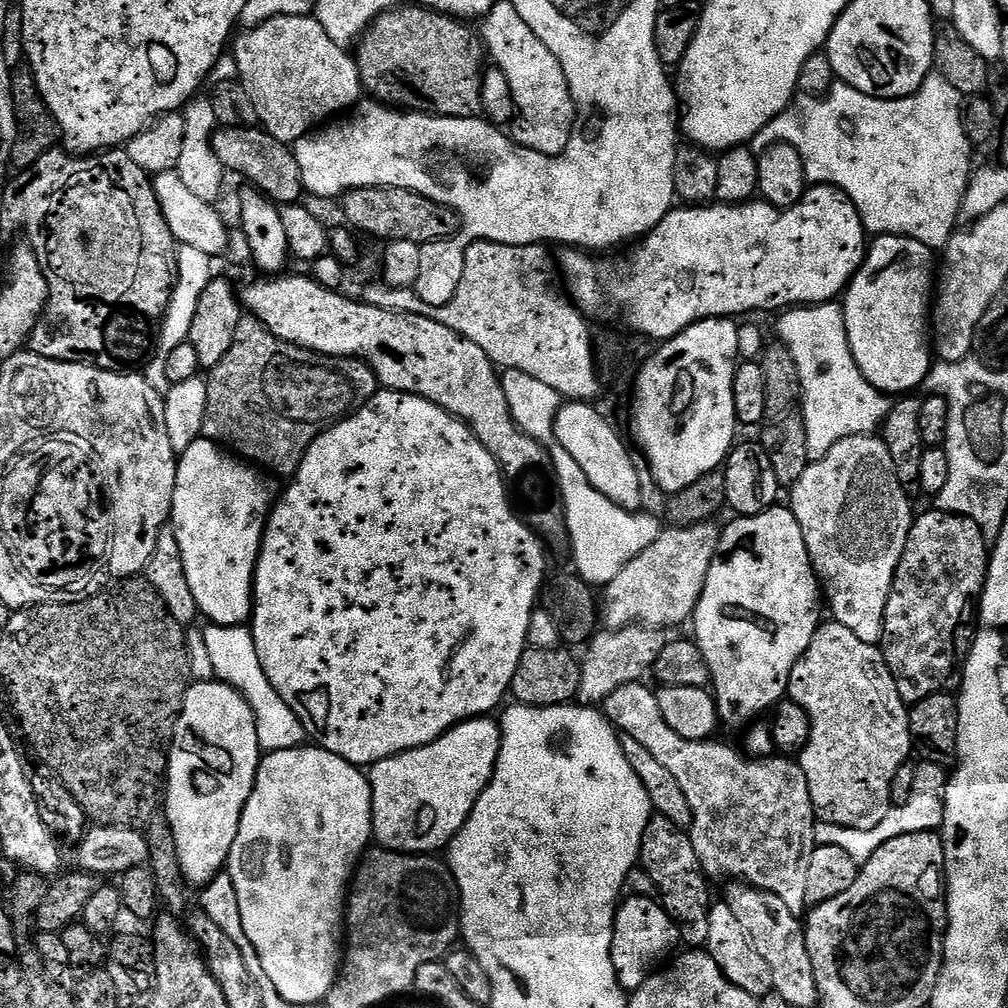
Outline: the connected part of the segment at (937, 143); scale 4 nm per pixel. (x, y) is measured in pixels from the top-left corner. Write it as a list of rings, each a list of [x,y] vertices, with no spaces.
[[[929,74],[919,92],[901,100],[879,100],[843,82],[833,84],[824,96],[793,99],[787,110],[751,140],[750,147],[759,154],[772,144],[789,144],[798,150],[809,185],[833,184],[841,188],[854,202],[865,233],[946,242],[957,231],[964,192],[974,171],[974,146],[964,133],[961,94],[944,76]]]

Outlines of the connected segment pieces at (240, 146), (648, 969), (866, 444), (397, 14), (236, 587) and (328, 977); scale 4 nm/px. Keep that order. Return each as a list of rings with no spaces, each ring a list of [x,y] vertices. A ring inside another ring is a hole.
[[[217,127],[212,136],[212,145],[214,154],[218,154],[218,162],[222,162],[225,170],[245,176],[249,185],[255,186],[277,205],[297,203],[305,195],[302,174],[298,170],[298,162],[291,147],[275,140],[263,127]]]
[[[644,897],[625,899],[617,907],[616,924],[612,927],[612,961],[620,987],[635,990],[642,986],[642,982],[646,982],[649,976],[673,955],[672,947],[680,943],[680,931],[676,929],[675,922],[659,899],[651,900]]]
[[[876,434],[842,438],[829,450],[826,458],[809,463],[807,470],[802,474],[802,478],[798,478],[798,482],[791,485],[790,492],[792,492],[792,501],[790,501],[792,513],[794,518],[798,518],[798,526],[802,526],[802,538],[806,538],[806,550],[810,554],[812,568],[822,585],[822,592],[827,603],[828,600],[832,603],[832,612],[836,615],[833,616],[835,623],[846,626],[846,630],[850,630],[856,637],[862,638],[862,642],[879,645],[884,639],[884,615],[886,614],[888,599],[892,593],[892,584],[896,580],[898,562],[902,558],[902,550],[906,546],[906,538],[910,534],[914,519],[912,504],[908,501],[909,493],[902,486],[902,482],[898,482],[898,474],[894,470],[890,450],[886,450],[883,439]]]
[[[389,8],[366,29],[354,52],[363,91],[371,99],[401,110],[419,110],[434,116],[467,120],[479,117],[484,111],[482,82],[486,71],[486,49],[483,39],[464,24],[467,23],[463,19],[433,12],[431,8]]]
[[[198,439],[185,452],[179,453],[170,527],[182,552],[182,566],[199,615],[212,624],[239,628],[247,625],[253,615],[256,562],[260,558],[260,544],[264,540],[269,513],[274,507],[274,495],[267,478],[259,467],[229,454],[213,440]]]
[[[301,746],[270,752],[261,759],[252,793],[242,810],[242,818],[238,822],[236,847],[230,850],[226,865],[226,874],[234,882],[234,894],[238,894],[242,930],[246,930],[246,938],[250,938],[258,954],[258,962],[262,962],[263,976],[270,978],[270,982],[274,982],[274,990],[278,990],[280,997],[293,1006],[316,1004],[319,1000],[321,1003],[328,999],[328,991],[334,986],[342,963],[342,925],[346,920],[346,901],[350,891],[350,881],[373,839],[372,787],[368,784],[367,775],[357,765],[338,758],[338,754],[330,754],[319,746],[308,747]]]

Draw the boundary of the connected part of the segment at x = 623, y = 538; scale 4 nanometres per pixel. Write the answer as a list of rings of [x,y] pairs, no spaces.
[[[558,446],[551,449],[552,472],[564,500],[564,521],[568,527],[567,543],[572,543],[572,560],[576,563],[575,575],[593,586],[607,586],[646,546],[659,538],[662,524],[659,519],[647,516],[644,510],[631,512],[606,498],[582,474],[582,466]]]

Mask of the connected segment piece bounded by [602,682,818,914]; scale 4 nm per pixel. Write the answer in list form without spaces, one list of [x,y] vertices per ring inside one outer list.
[[[637,682],[618,686],[618,690],[604,700],[602,711],[613,728],[650,750],[656,761],[670,770],[682,794],[686,794],[692,815],[692,845],[704,875],[709,878],[729,876],[729,881],[751,884],[753,888],[778,894],[792,912],[803,913],[806,908],[806,869],[810,866],[810,854],[817,845],[818,817],[812,809],[806,774],[799,763],[792,758],[749,758],[743,751],[735,752],[728,744],[715,744],[712,738],[683,740],[678,733],[670,730],[668,716],[660,709],[659,698],[646,685]]]

